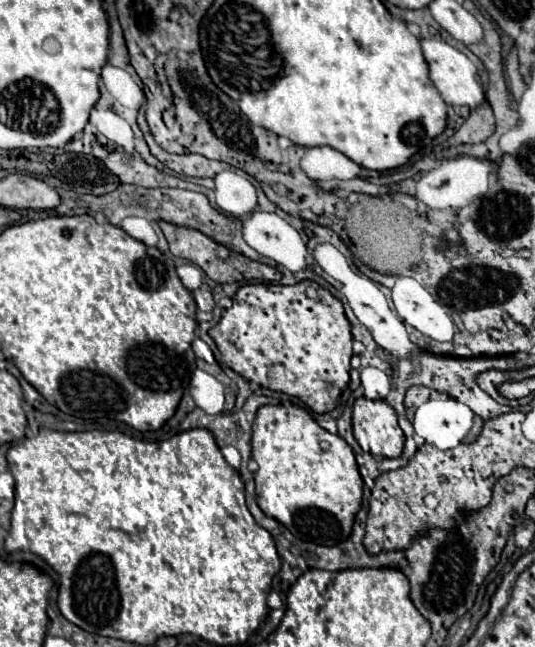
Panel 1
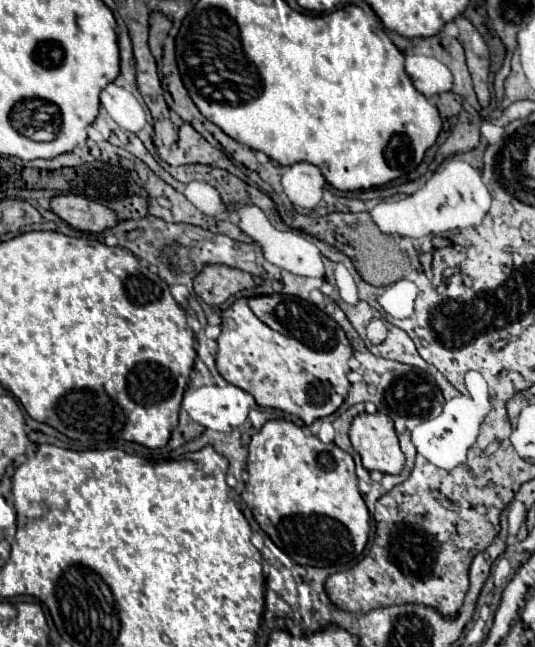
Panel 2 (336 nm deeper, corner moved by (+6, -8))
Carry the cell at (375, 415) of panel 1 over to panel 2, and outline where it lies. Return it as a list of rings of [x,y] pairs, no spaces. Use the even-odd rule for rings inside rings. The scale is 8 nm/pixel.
[[[361,413],[353,419],[349,429],[353,449],[361,455],[367,471],[381,471],[399,475],[405,465],[405,455],[399,449],[393,421],[383,413]]]

